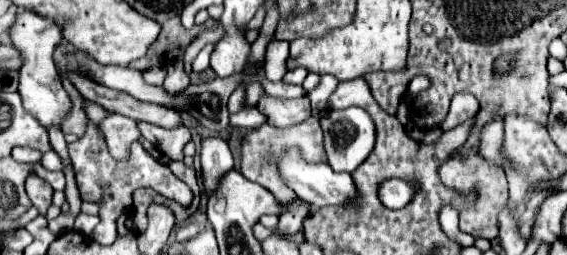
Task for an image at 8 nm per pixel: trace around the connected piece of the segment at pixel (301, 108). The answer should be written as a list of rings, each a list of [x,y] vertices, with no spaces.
[[[263,95],[257,107],[267,117],[267,123],[275,127],[293,127],[297,123],[303,123],[311,115],[311,105],[307,97],[281,101],[281,99]]]

